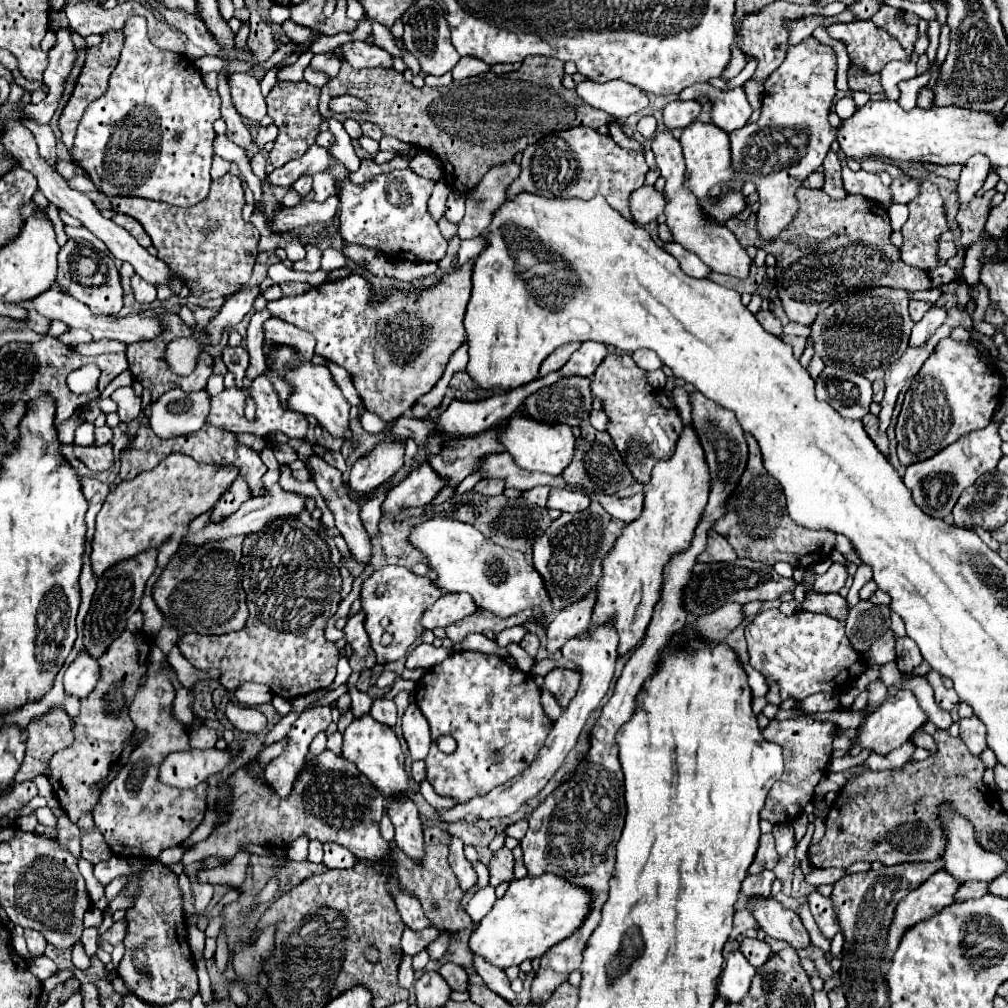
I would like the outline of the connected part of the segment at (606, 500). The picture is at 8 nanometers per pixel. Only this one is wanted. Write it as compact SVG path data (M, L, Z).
M636 493L628 499L618 499L616 495L590 495L590 499L600 501L602 507L616 519L622 519L624 523L630 523L640 517L644 507L644 493Z

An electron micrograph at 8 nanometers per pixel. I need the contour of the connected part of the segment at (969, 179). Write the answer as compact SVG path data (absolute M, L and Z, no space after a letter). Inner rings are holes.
M974 155L962 169L962 175L958 179L958 201L962 205L970 203L976 193L982 189L984 185L984 179L988 175L988 169L990 169L990 163L984 155Z

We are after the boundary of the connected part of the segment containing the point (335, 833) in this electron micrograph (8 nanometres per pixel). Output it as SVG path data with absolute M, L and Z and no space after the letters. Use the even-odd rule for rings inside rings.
M324 749L316 759L306 763L296 777L292 793L286 797L286 807L282 807L282 801L284 799L266 785L262 767L251 760L218 787L216 805L218 813L224 815L226 821L218 823L208 839L186 849L182 863L188 865L208 855L232 859L244 845L286 849L290 847L290 841L296 841L298 837L308 837L310 841L318 839L320 843L336 841L338 845L348 847L358 859L370 863L378 863L390 853L390 845L380 835L380 819L384 817L386 801L384 795L370 785L370 779L358 773L358 767L352 761L346 761L330 749ZM250 771L254 771L256 777Z

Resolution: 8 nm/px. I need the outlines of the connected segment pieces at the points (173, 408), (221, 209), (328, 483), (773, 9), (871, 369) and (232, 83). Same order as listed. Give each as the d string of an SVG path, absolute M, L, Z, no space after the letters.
M172 389L152 403L152 431L164 439L190 435L206 425L206 413L210 413L210 395L204 389L196 393Z
M226 173L224 177L214 179L208 197L190 209L178 209L174 205L140 197L110 197L110 203L118 213L140 222L157 249L157 257L174 269L174 273L190 277L192 295L200 299L220 299L236 293L250 281L256 265L260 233L252 223L242 219L244 191L236 175Z
M310 455L308 461L306 461L306 465L310 467L310 481L316 483L318 491L320 491L322 497L326 499L328 509L334 513L336 527L340 529L340 535L342 535L344 541L348 543L348 549L350 549L350 553L354 555L354 561L356 561L358 565L366 567L368 561L370 561L370 537L368 537L366 529L364 529L362 519L360 519L360 505L356 505L356 503L350 499L348 491L342 487L342 473L340 473L338 469L334 469L332 465L328 465L320 455Z
M774 1L770 5L766 5L764 9L760 9L758 13L748 15L742 21L738 35L738 43L742 47L742 51L748 57L756 57L758 59L758 69L754 73L754 79L758 81L766 81L766 77L784 61L786 57L786 49L788 49L788 29L784 27L784 19L800 19L806 15L838 15L846 9L846 5L842 1L834 1L828 7L816 7L816 5L794 5L794 3L786 3L786 1Z
M866 289L844 297L826 307L812 325L814 351L826 365L838 365L840 369L860 373L874 385L874 401L884 397L884 371L908 349L910 329L914 321L908 311L908 293L902 289Z
M230 73L228 87L236 111L248 121L260 121L266 115L266 101L252 73Z

